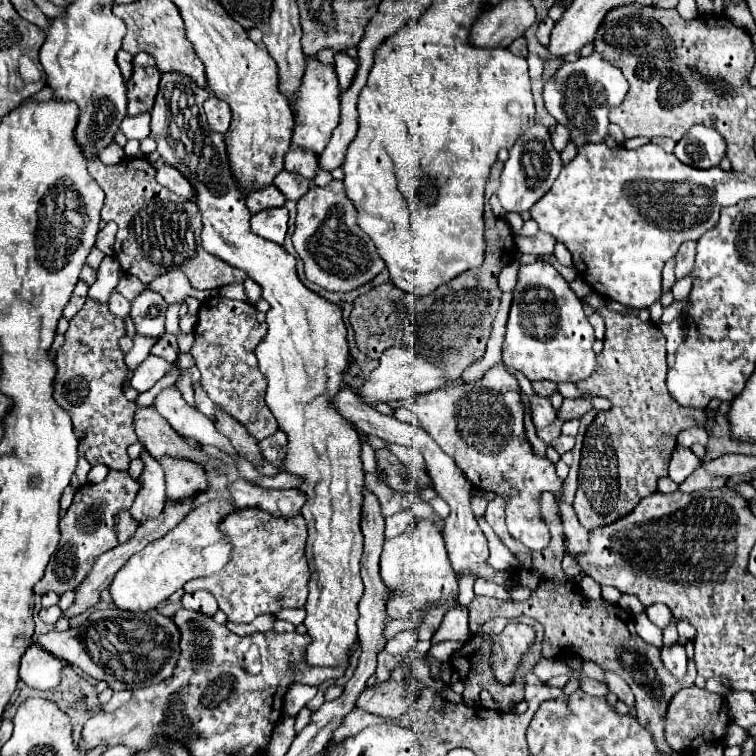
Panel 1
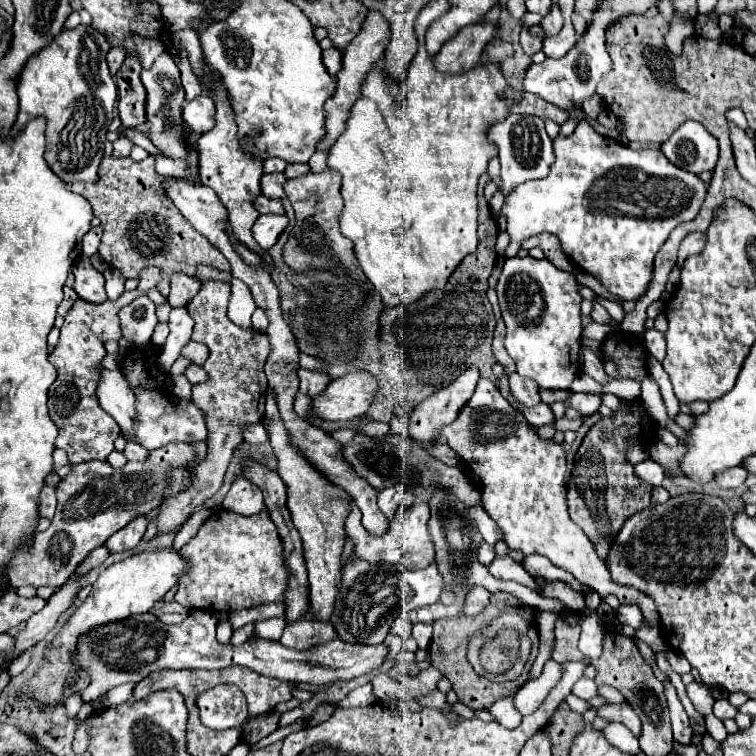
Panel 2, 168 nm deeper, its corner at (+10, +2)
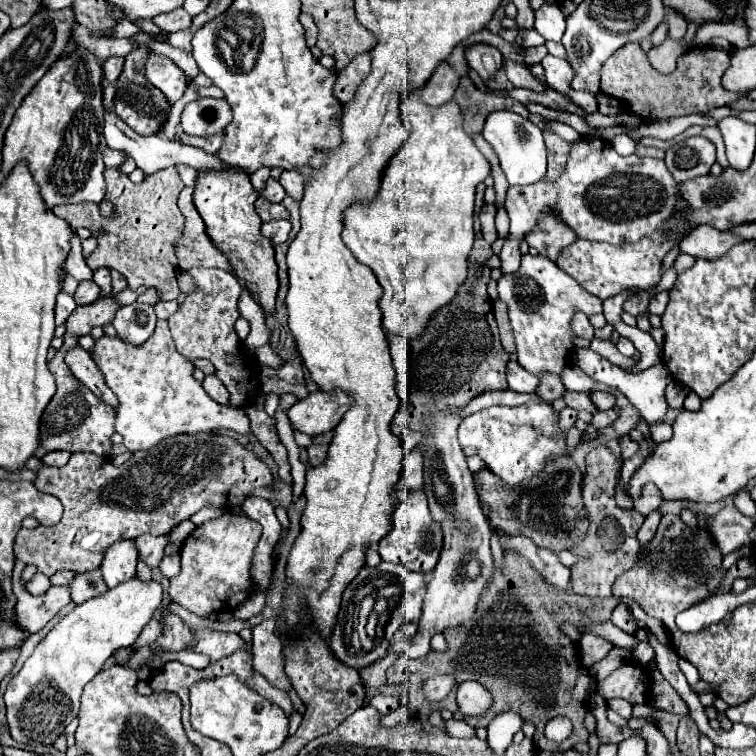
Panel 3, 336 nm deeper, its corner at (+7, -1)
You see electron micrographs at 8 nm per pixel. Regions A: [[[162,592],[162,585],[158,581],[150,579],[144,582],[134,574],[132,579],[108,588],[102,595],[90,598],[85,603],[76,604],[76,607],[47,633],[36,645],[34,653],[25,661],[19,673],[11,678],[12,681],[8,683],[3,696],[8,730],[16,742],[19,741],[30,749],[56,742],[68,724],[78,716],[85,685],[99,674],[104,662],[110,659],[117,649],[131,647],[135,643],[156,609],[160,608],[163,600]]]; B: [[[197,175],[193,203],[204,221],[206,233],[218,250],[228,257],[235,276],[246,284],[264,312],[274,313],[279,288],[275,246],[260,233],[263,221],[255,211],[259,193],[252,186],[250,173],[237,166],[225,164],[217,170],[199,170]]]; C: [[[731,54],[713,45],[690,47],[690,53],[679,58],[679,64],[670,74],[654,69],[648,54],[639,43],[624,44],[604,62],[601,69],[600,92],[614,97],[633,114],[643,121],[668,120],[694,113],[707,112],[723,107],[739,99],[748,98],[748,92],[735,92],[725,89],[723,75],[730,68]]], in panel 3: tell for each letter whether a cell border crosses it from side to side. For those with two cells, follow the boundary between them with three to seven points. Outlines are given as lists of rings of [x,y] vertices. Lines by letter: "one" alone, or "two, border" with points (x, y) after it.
A: one
B: one
C: one

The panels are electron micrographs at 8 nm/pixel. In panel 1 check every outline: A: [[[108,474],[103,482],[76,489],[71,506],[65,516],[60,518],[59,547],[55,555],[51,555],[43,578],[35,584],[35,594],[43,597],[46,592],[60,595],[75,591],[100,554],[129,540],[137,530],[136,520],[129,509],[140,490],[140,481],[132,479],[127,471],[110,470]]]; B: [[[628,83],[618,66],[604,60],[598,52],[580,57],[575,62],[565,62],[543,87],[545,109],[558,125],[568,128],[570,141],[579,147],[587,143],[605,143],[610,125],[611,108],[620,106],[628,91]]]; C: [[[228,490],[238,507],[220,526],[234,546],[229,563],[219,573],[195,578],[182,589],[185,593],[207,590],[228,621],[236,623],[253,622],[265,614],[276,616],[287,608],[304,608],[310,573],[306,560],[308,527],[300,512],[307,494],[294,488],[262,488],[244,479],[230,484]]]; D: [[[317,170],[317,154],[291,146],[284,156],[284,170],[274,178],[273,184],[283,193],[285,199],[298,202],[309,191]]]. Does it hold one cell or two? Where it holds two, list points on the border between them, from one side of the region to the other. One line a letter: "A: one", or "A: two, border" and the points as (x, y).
A: two, border (128, 509), (122, 510), (113, 519), (113, 528), (119, 543)
B: one
C: two, border (238, 509), (248, 507), (259, 508), (272, 517), (282, 518), (299, 515)
D: two, border (284, 169), (302, 175), (310, 184)

